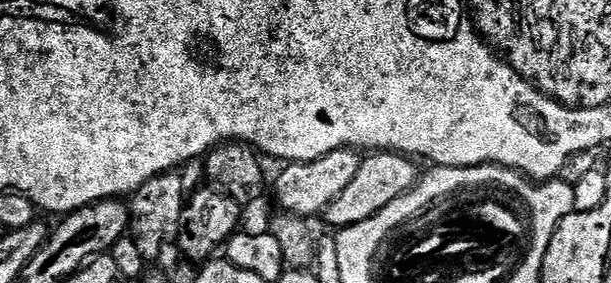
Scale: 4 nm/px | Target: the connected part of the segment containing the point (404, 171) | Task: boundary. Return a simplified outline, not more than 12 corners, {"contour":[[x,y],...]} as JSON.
{"contour":[[367,154],[326,207],[334,229],[381,216],[418,186],[407,156]]}

